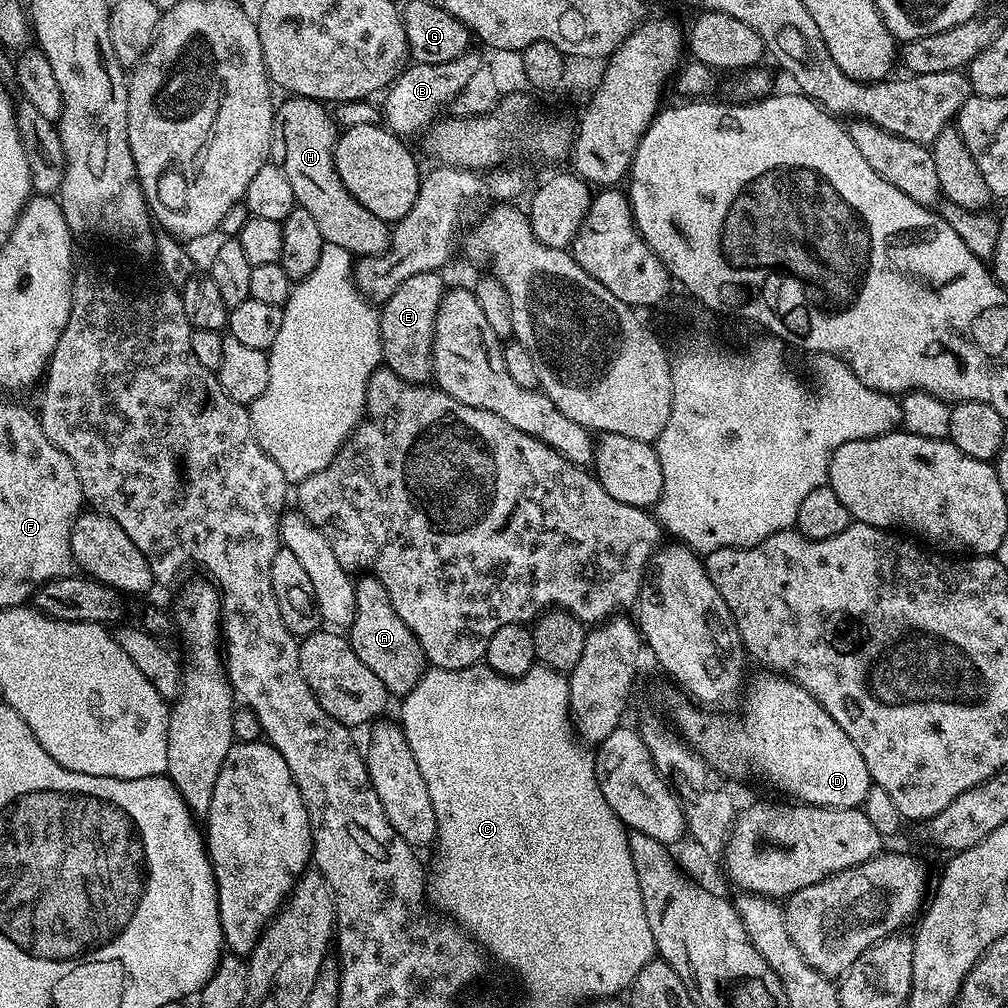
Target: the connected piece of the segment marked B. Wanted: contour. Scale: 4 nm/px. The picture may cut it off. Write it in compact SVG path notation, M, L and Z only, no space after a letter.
M469 50L457 60L450 62L409 63L404 71L392 81L383 97L385 100L384 104L382 103L382 120L388 131L395 132L401 138L416 135L419 137L427 133L437 123L441 115L439 112L451 105L452 100L466 86L466 82L474 78L474 70L478 70L481 66L482 60L475 50Z

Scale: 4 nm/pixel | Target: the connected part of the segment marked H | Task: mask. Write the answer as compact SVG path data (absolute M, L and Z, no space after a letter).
M305 96L287 97L284 105L277 107L274 112L274 127L272 130L272 146L275 155L278 157L280 169L286 174L290 182L290 190L294 190L294 198L297 205L310 210L318 230L322 230L322 238L325 244L342 246L342 250L351 252L353 257L381 256L387 252L394 235L389 221L378 218L378 214L370 214L366 206L362 206L346 190L342 178L336 169L336 137L338 125L331 111L327 112L325 105L318 100L311 100Z

